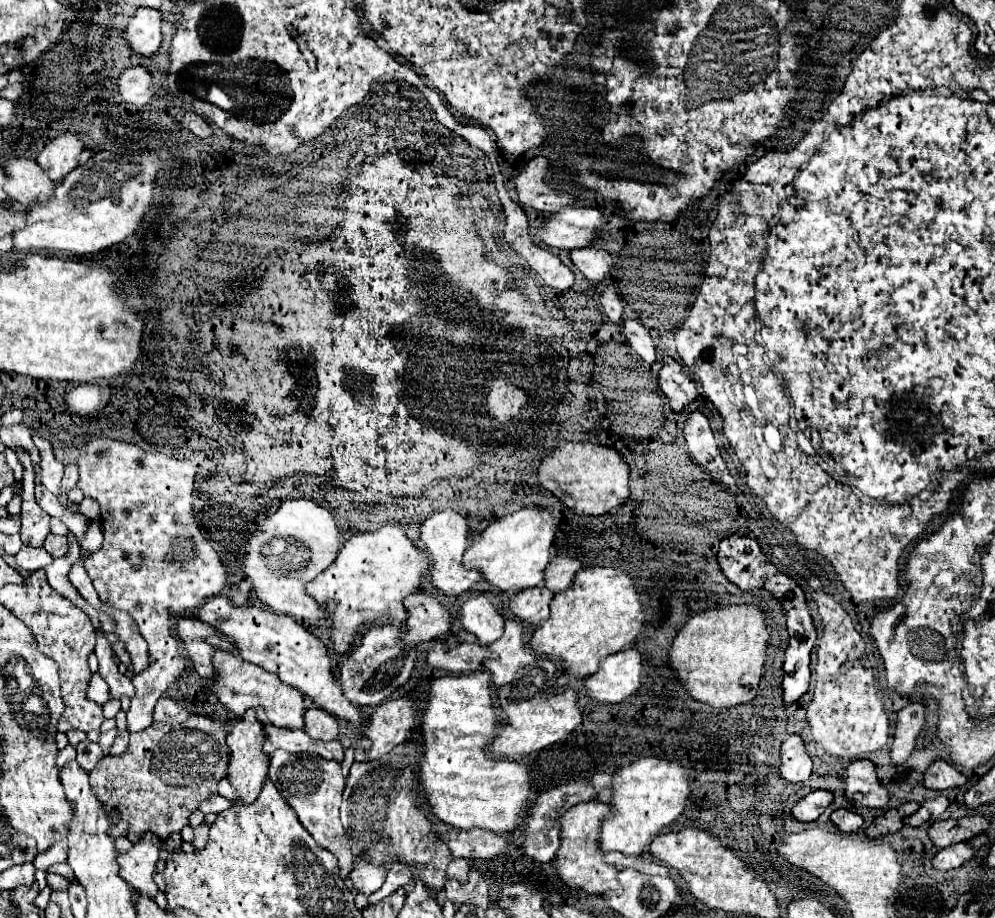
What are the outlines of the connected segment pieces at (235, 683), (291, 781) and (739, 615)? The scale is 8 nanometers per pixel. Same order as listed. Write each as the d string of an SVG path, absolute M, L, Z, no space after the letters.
M218 650L212 654L212 666L216 676L204 688L210 694L214 694L216 700L230 714L234 714L236 718L242 718L244 712L252 708L256 712L256 718L264 724L274 724L280 728L304 728L304 710L306 710L304 696L296 688L280 682L276 674L266 672L256 664L244 662L242 658L224 650Z
M276 750L270 758L268 778L280 790L280 796L284 796L284 800L296 812L300 824L310 832L310 836L318 842L318 846L322 846L324 850L336 856L340 874L342 878L346 878L350 872L350 866L354 864L354 856L350 852L348 836L338 816L340 796L346 784L340 772L340 764L334 760L324 760L322 756L316 756L316 754L292 754L286 750Z
M744 604L712 608L692 616L680 628L668 652L668 666L696 702L708 704L714 710L732 708L750 702L756 696L766 662L768 638L770 634L758 606Z

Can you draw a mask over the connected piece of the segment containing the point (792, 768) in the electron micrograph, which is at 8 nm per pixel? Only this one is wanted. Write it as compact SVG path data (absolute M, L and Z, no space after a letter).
M798 734L788 736L780 746L782 760L778 764L778 776L790 784L800 784L812 774L812 758L806 754L806 746Z

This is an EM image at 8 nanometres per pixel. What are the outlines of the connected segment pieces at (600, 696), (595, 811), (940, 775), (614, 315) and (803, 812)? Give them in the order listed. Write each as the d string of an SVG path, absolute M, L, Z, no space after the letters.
M636 650L616 652L604 658L600 668L584 680L586 696L596 702L618 704L640 688L642 670L644 664Z
M592 800L572 806L560 818L560 848L554 858L554 868L560 882L574 892L584 892L584 894L614 892L617 895L622 893L622 887L616 880L618 870L612 870L612 866L602 862L602 850L596 846L596 830L600 828L604 814L608 814L606 804Z
M936 760L932 766L924 772L924 788L928 790L946 790L946 788L956 788L966 784L968 778L960 774L952 764L946 760Z
M606 286L600 292L600 302L602 302L602 308L604 308L606 316L612 322L620 322L622 320L622 306L624 306L624 302L620 300L620 296L616 294L616 290L612 286Z
M826 790L810 792L794 804L794 808L790 810L790 816L798 822L814 822L828 808L828 804L832 802L832 796L834 794Z

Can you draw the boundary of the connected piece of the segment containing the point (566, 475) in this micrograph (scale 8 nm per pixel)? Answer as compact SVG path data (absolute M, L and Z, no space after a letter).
M568 442L544 456L538 468L538 480L544 490L562 500L572 512L584 516L602 516L630 496L630 468L620 454L608 446L592 442Z

